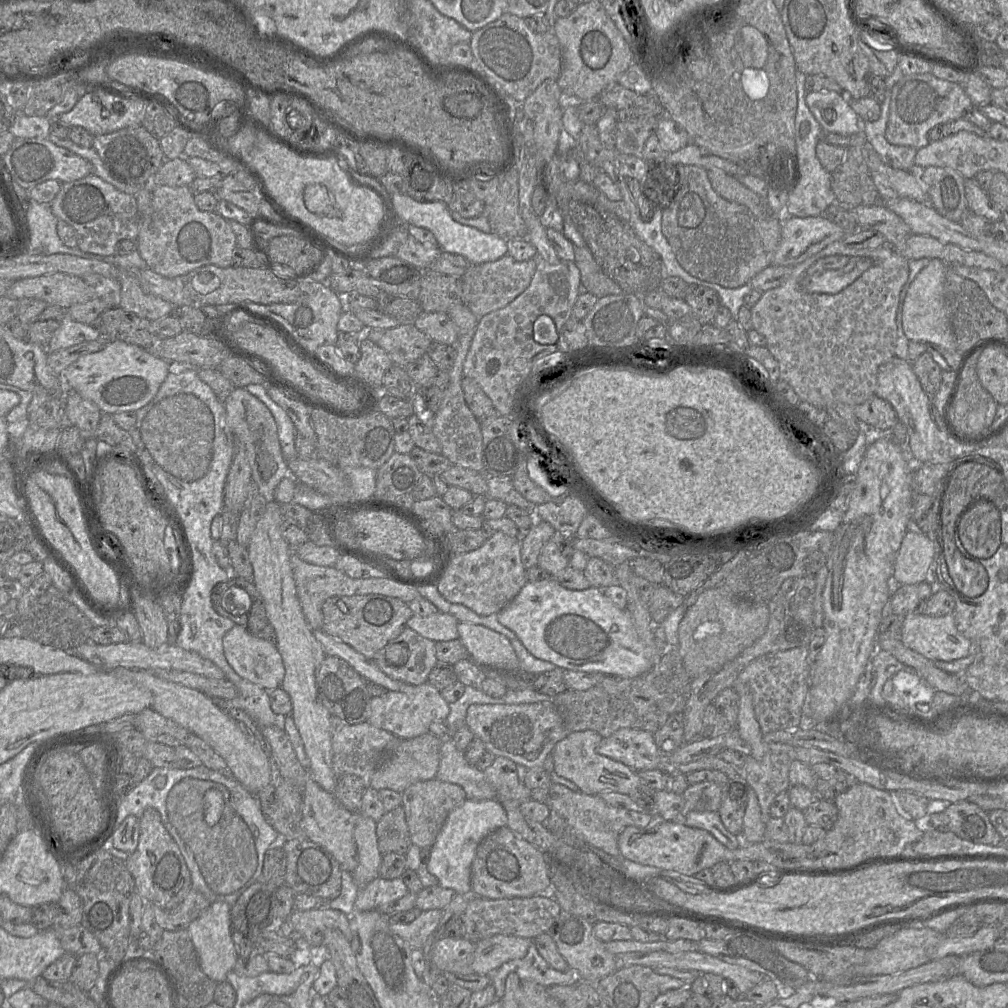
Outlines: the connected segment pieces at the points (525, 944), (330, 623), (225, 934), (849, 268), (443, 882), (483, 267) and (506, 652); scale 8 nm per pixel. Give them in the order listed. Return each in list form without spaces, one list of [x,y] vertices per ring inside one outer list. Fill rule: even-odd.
[[[507,935],[481,938],[475,943],[473,973],[490,976],[505,962],[524,958],[532,942],[528,938]]]
[[[382,594],[333,596],[322,606],[322,630],[353,647],[365,657],[373,659],[376,653],[397,638],[414,615],[408,603]]]
[[[214,902],[187,927],[202,971],[217,983],[226,981],[227,974],[234,970],[238,959],[232,940],[231,908],[225,902]]]
[[[842,240],[835,241],[819,253],[794,266],[791,275],[783,285],[764,292],[760,300],[751,308],[753,329],[766,338],[768,350],[779,363],[780,378],[791,385],[801,401],[823,409],[837,403],[855,407],[875,395],[879,367],[895,357],[897,308],[900,292],[909,276],[909,261],[890,246],[877,249],[853,249],[847,247]]]
[[[466,799],[447,817],[433,846],[430,848],[428,871],[438,879],[438,885],[453,889],[457,894],[472,894],[471,865],[477,846],[492,831],[507,826],[507,814],[497,800]]]
[[[508,254],[496,261],[471,265],[465,274],[458,278],[461,301],[477,318],[501,309],[529,286],[536,266],[537,258],[516,261]]]
[[[459,622],[459,640],[465,646],[469,658],[480,667],[511,673],[520,670],[519,660],[509,639],[480,624]]]

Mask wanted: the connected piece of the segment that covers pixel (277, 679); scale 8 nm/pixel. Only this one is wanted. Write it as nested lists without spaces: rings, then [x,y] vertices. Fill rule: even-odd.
[[[236,624],[224,635],[223,650],[228,663],[241,678],[267,691],[280,688],[285,676],[285,666],[274,644],[251,634],[245,627]]]

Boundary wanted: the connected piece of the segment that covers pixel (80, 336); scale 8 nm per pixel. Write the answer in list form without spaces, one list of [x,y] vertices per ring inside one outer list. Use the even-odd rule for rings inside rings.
[[[65,311],[59,327],[53,333],[48,344],[47,352],[54,352],[82,342],[100,338],[99,331],[91,324],[73,320]]]

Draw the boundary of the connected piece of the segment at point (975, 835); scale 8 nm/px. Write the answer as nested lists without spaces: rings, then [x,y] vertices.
[[[958,801],[944,811],[949,818],[949,831],[973,842],[999,846],[1003,839],[991,823],[988,812],[975,803]]]

